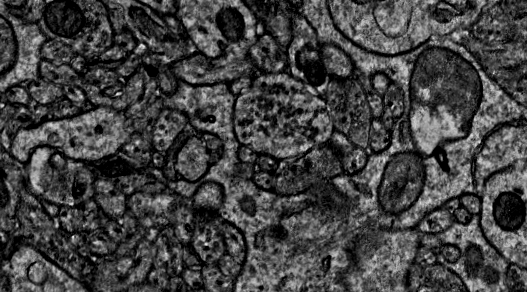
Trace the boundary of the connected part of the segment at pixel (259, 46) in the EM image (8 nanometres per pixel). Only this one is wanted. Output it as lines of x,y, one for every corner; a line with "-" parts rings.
266,32
250,47
247,57
259,73
279,73
286,71
288,67
286,48
282,48
276,39

